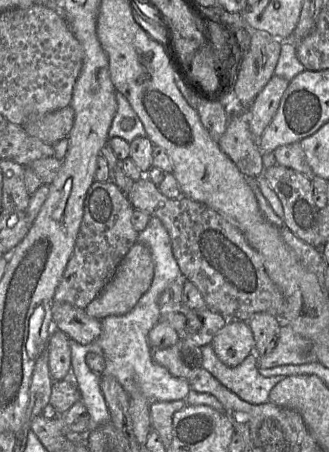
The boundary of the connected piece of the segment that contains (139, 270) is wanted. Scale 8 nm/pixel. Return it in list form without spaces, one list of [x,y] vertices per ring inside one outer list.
[[[136,242],[120,262],[112,279],[85,308],[86,313],[98,320],[102,320],[110,315],[124,315],[128,313],[148,291],[152,284],[153,276],[154,262],[151,252],[144,244]]]

